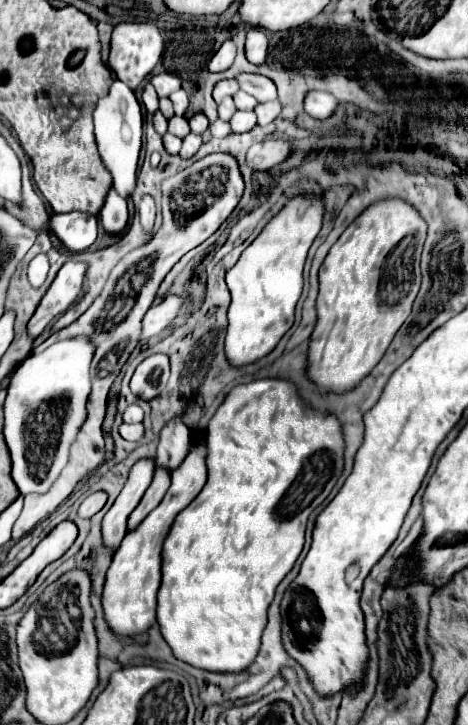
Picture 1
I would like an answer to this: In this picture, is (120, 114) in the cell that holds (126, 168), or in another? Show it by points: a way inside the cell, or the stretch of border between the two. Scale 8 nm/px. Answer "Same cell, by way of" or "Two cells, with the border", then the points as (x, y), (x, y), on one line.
Same cell, by way of (118, 152)

